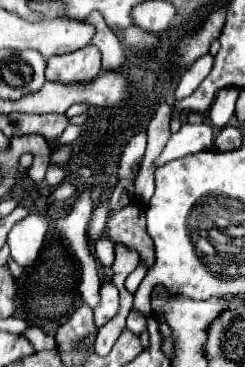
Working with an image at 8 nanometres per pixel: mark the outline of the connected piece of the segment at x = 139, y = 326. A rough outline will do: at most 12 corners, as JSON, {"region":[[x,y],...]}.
{"region":[[132,309],[126,327],[134,335],[148,329],[146,317]]}

